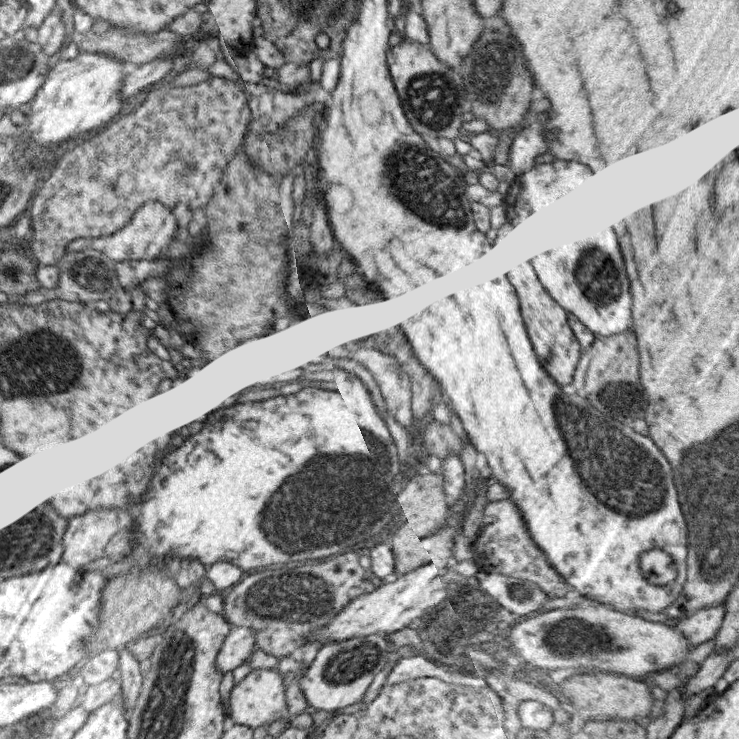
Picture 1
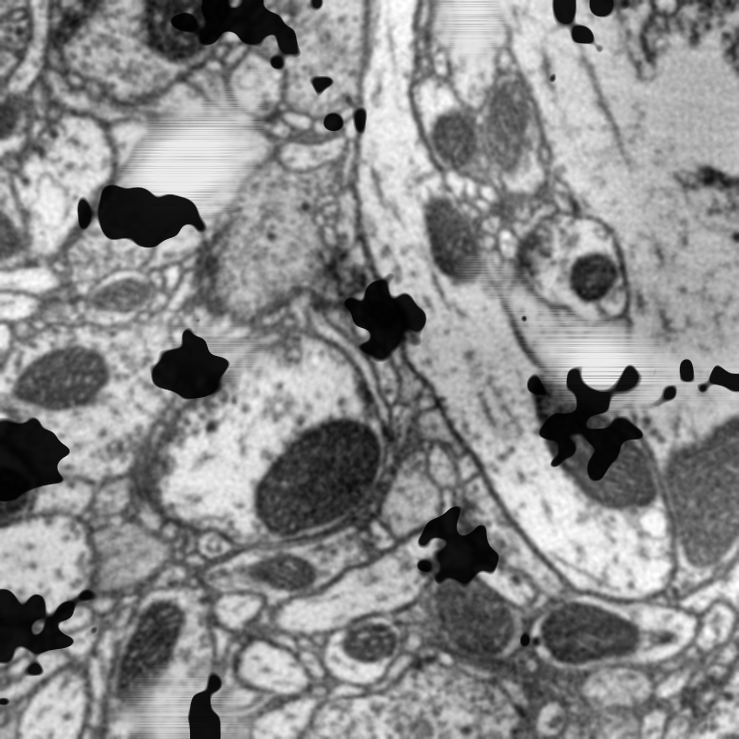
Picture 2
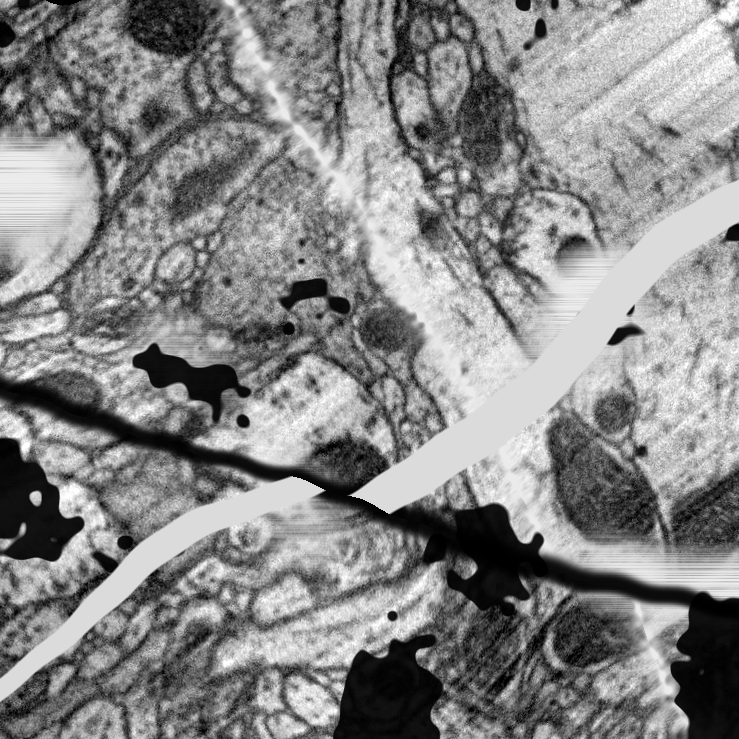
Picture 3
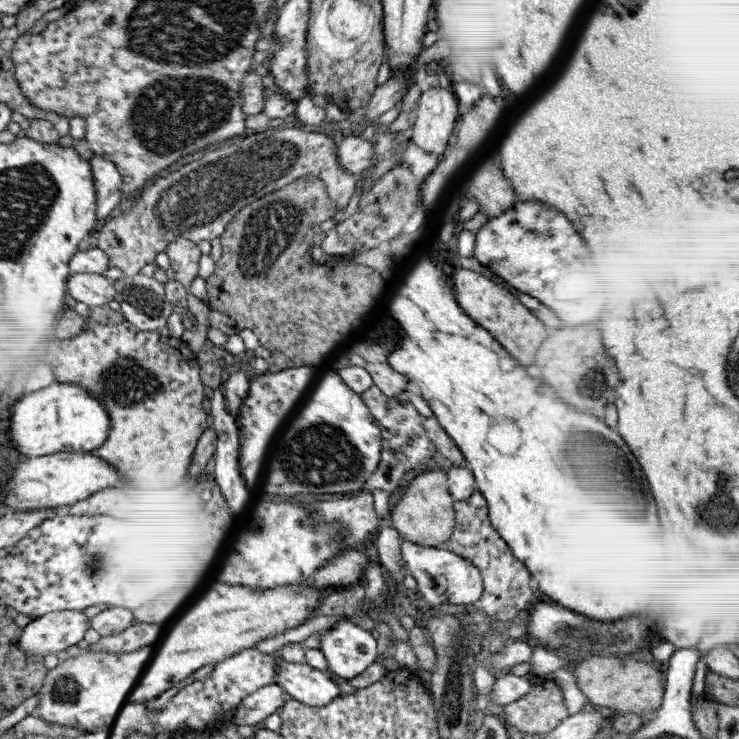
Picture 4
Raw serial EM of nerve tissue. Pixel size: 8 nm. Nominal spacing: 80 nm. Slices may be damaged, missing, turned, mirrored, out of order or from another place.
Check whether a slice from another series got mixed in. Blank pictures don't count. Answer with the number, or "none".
none

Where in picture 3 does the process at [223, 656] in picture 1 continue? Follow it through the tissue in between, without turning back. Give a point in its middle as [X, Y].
[291, 595]

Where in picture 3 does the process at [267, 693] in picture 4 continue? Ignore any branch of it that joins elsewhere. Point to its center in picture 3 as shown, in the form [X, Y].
[285, 726]

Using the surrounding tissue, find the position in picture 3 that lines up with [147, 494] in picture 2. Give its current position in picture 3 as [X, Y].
[153, 456]

